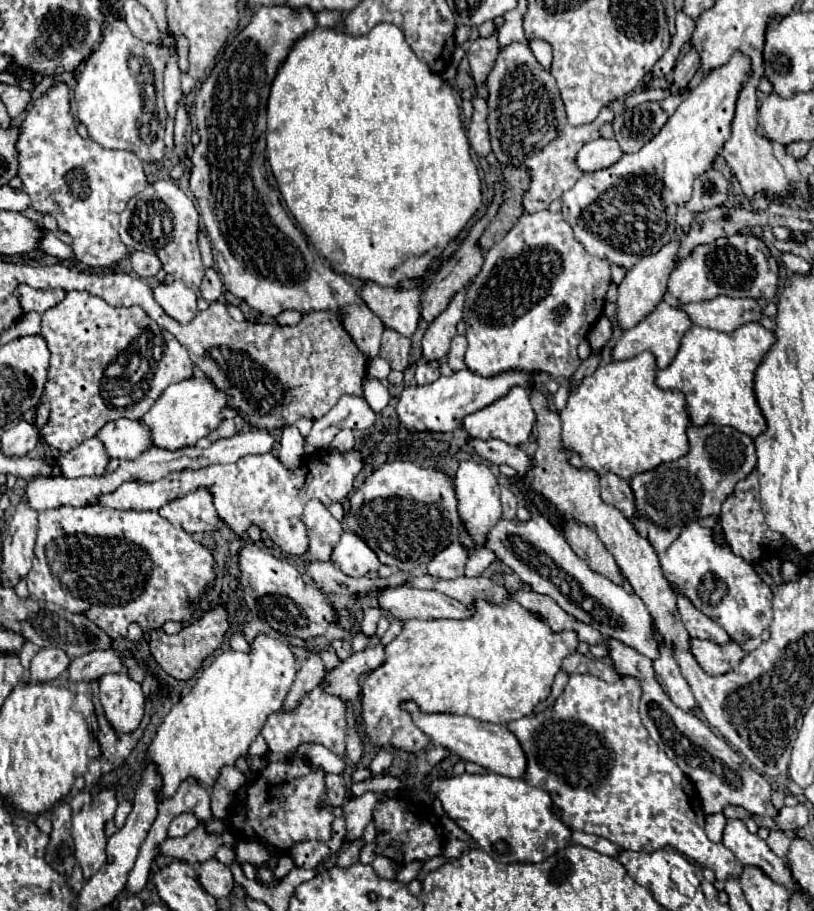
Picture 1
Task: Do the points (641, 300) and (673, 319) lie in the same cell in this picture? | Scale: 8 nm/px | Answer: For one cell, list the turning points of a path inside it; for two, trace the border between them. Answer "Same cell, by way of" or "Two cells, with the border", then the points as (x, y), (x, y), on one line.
Two cells, with the border (623, 330), (636, 326), (638, 322), (641, 322), (650, 312), (653, 312), (657, 305), (665, 299)

